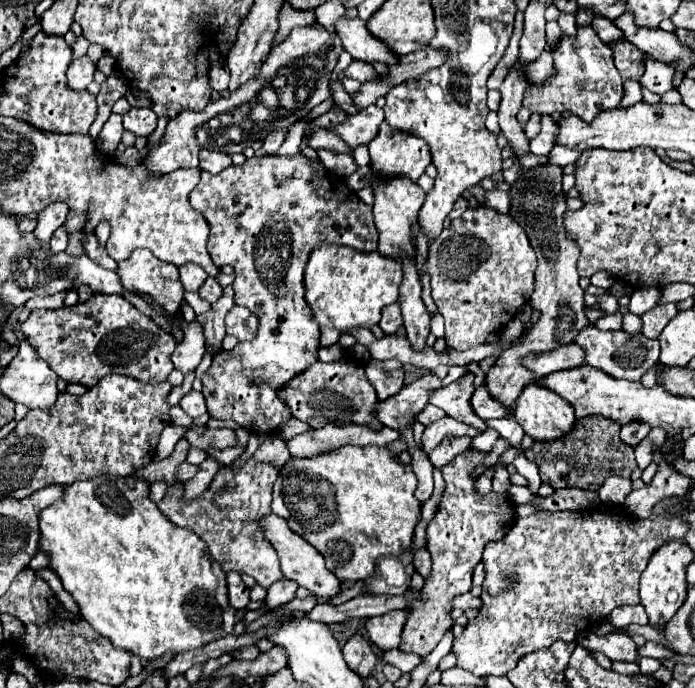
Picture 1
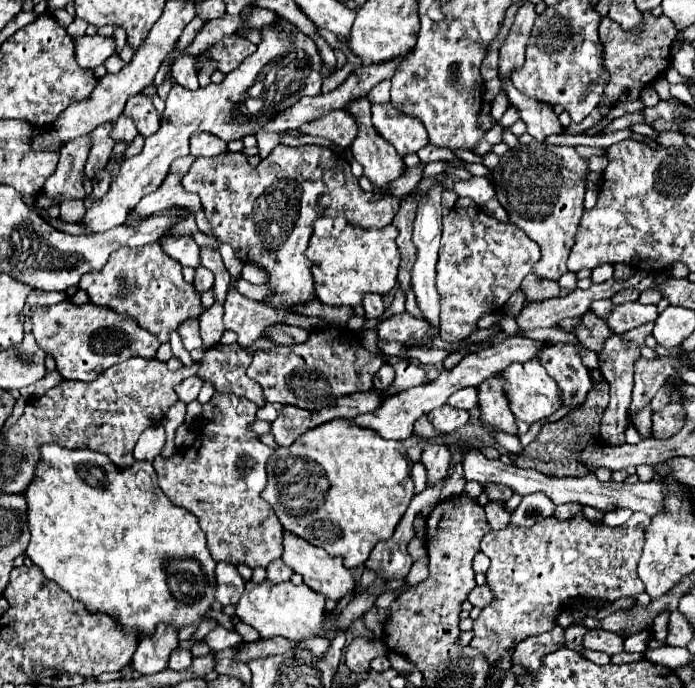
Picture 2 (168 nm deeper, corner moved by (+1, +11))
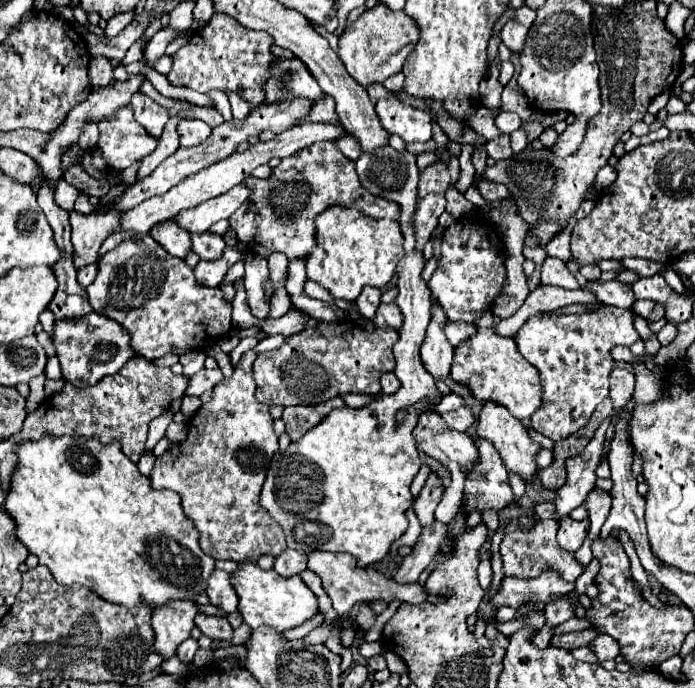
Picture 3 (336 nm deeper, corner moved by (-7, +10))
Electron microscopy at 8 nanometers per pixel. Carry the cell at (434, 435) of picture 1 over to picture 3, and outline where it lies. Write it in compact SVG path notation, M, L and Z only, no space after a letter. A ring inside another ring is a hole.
M462 406L462 408L458 408L458 410L446 412L442 418L446 420L446 424L448 424L452 430L458 430L458 432L466 432L466 430L476 422L476 418L474 418L474 414L472 414L472 410L470 410L468 406Z

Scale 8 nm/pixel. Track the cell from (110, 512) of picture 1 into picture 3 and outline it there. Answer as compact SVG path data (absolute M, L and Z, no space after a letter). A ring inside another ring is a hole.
M44 436L40 440L20 442L16 446L16 456L18 456L18 464L16 464L16 468L12 472L10 494L8 494L8 500L4 500L4 506L2 508L16 522L16 538L28 548L30 554L36 554L38 556L40 564L46 566L52 572L52 576L54 576L54 580L58 584L64 584L64 586L82 584L82 586L90 588L92 592L96 592L100 598L104 598L108 602L116 602L116 604L128 606L128 608L140 606L142 600L150 608L162 606L162 604L166 604L168 600L174 600L174 598L194 600L198 592L204 592L206 590L206 580L208 580L208 576L214 570L214 558L210 558L208 554L204 554L200 550L198 532L192 530L194 524L186 518L186 514L182 510L182 504L180 504L180 496L174 494L172 490L154 490L150 486L150 478L142 476L138 472L138 466L124 456L124 452L120 448L120 442L108 442L108 444L104 444L98 438L86 440L86 438L72 438L72 436L60 436L60 438Z

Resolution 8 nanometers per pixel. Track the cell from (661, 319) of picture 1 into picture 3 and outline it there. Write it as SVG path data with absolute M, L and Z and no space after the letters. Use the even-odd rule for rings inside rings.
M602 306L592 314L536 314L514 336L520 354L536 366L542 384L542 406L532 414L532 430L552 442L564 440L584 428L594 408L608 396L608 374L614 360L610 350L618 344L632 346L640 336L632 326L634 312Z

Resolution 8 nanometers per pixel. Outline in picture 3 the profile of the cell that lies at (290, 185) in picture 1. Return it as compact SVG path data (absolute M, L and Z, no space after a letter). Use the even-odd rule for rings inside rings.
M336 142L312 144L288 158L282 158L268 180L248 176L244 182L252 188L252 194L230 216L230 226L236 230L238 240L246 242L248 252L260 256L268 256L276 250L284 252L290 260L306 258L316 244L314 218L332 204L358 208L372 218L398 220L400 212L394 202L372 196L358 184L354 162L336 148Z

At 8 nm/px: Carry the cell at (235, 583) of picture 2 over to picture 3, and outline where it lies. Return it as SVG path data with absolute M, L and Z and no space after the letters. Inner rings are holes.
M214 570L208 578L208 590L206 590L210 604L220 608L224 614L236 612L238 598L234 594L234 588L230 586L230 574L224 570Z

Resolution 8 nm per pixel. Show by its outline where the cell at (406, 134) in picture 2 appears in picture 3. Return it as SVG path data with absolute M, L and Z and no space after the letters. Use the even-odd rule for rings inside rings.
M396 96L380 98L376 112L390 134L398 134L404 142L428 142L432 138L432 118L424 110L404 104Z

